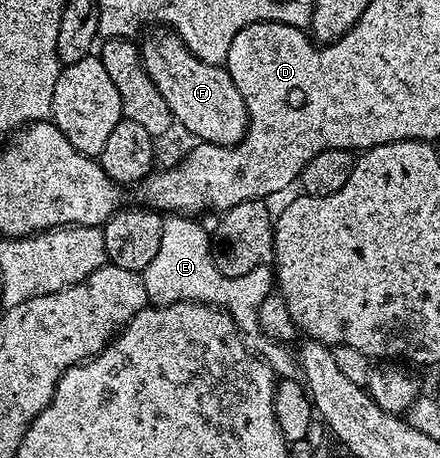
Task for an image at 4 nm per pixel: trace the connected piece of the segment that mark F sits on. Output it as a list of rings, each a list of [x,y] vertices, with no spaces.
[[[156,27],[149,33],[152,34],[140,45],[140,55],[144,58],[144,66],[150,79],[154,79],[158,91],[162,91],[162,99],[170,103],[175,124],[181,125],[186,132],[201,137],[208,145],[237,145],[248,131],[248,112],[246,99],[242,99],[238,87],[234,87],[227,68],[224,65],[211,65],[199,61],[188,50],[186,43],[182,43],[178,34],[167,27]]]

